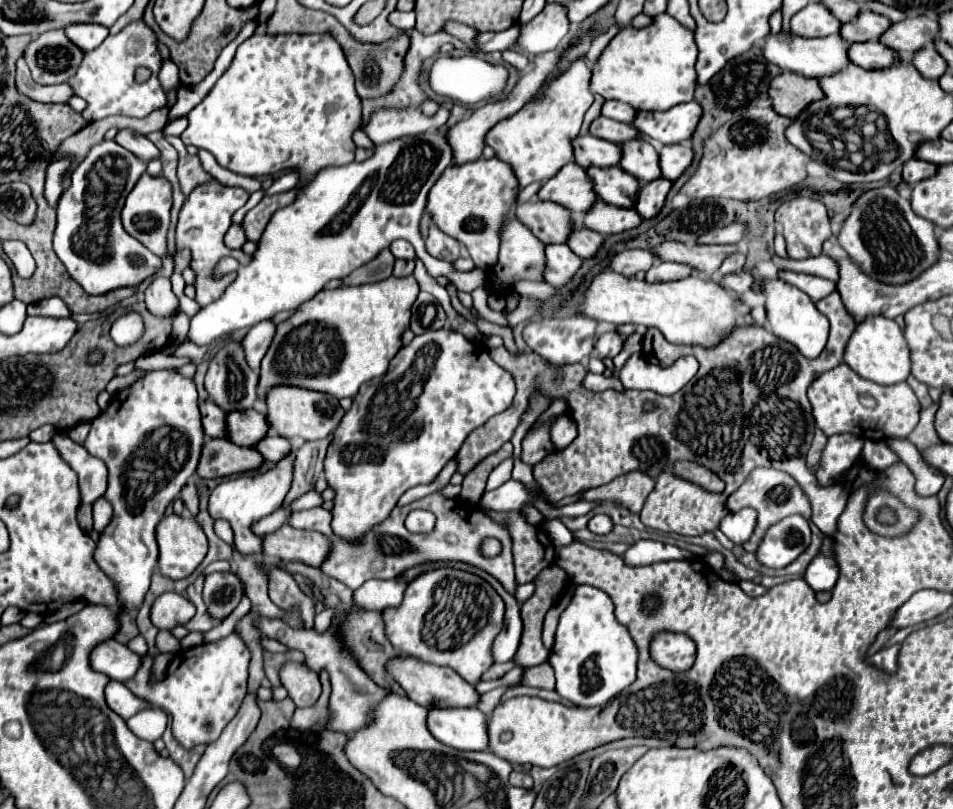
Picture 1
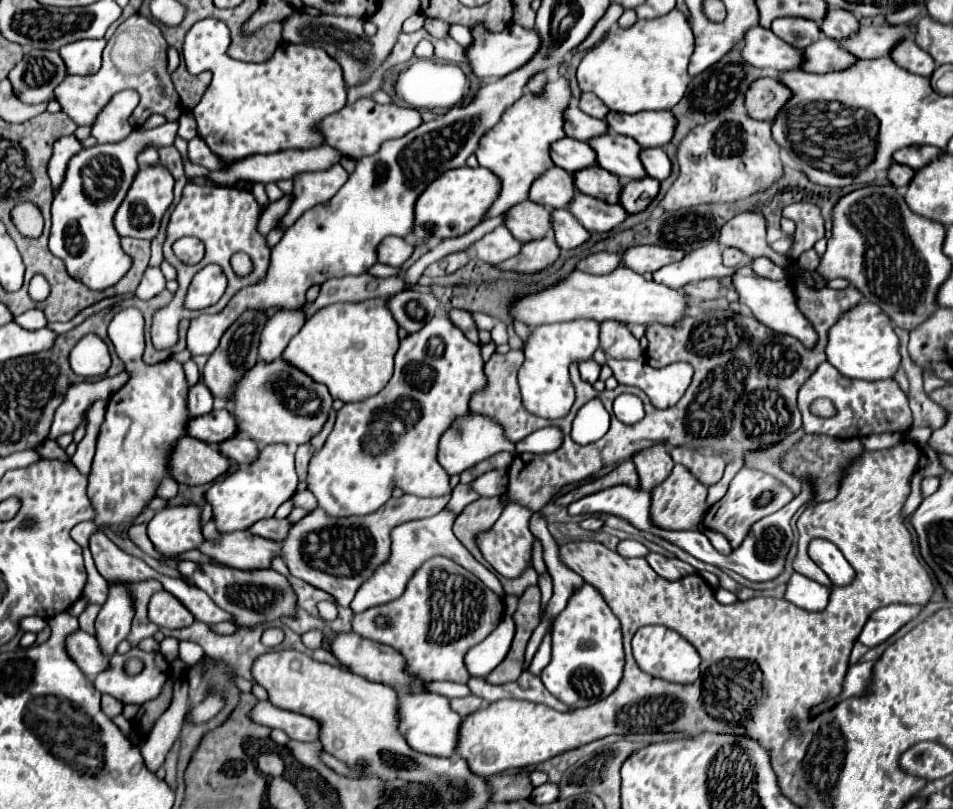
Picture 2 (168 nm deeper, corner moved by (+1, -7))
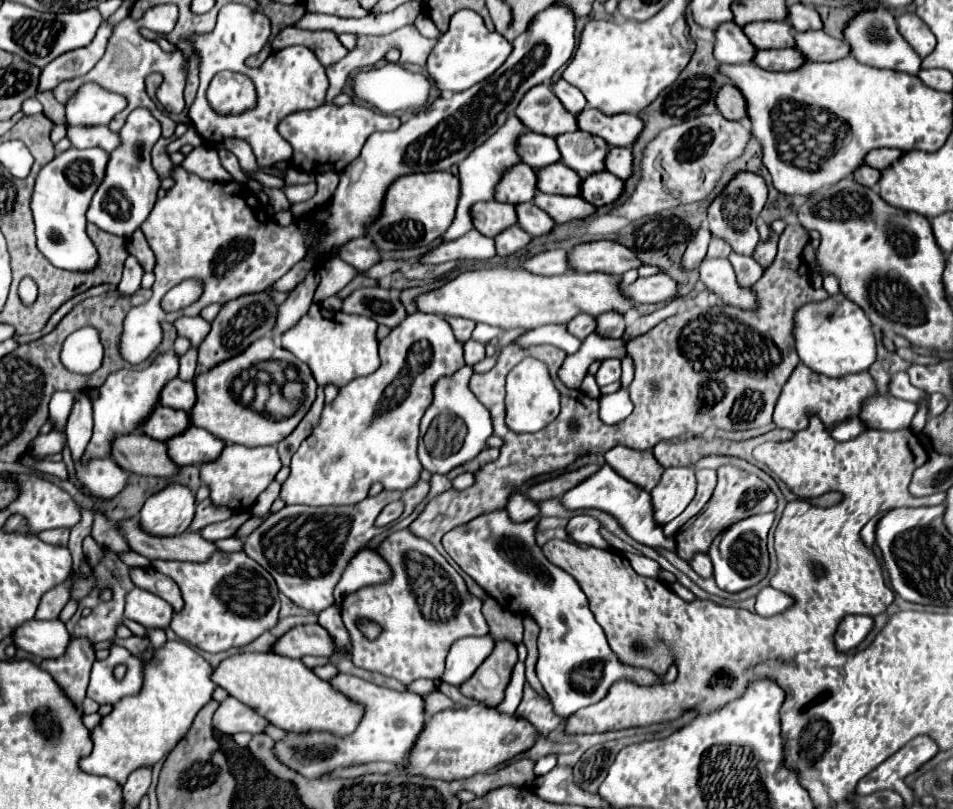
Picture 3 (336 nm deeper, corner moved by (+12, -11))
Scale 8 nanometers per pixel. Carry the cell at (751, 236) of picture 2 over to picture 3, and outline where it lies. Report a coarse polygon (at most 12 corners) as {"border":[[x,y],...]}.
{"border":[[741,172],[709,206],[711,236],[751,256],[767,186]]}

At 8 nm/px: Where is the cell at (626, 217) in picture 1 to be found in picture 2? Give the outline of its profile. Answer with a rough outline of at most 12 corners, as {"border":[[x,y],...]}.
{"border":[[584,196],[568,210],[590,232],[608,232],[628,216],[620,204]]}

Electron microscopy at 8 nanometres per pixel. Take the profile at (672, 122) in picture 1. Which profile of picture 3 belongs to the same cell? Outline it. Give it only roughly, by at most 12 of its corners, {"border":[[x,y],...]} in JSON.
{"border":[[593,108],[577,116],[583,132],[609,146],[631,146],[645,122],[633,114],[605,116]]}

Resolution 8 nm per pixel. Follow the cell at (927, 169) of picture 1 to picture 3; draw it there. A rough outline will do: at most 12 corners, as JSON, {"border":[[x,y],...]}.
{"border":[[867,166],[855,172],[859,184],[873,188],[881,172]]}

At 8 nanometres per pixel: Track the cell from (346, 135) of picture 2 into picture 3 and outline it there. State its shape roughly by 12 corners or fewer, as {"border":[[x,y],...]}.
{"border":[[361,104],[289,114],[279,134],[303,172],[341,172],[401,120]]}

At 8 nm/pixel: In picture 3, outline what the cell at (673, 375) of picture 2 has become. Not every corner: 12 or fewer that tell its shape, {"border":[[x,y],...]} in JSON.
{"border":[[607,358],[595,376],[599,386],[621,382],[621,360]]}

